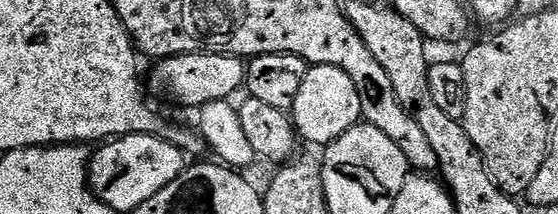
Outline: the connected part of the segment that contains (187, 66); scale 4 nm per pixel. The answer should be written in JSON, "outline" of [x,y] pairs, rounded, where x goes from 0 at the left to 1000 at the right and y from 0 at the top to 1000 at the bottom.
{"outline":[[[332,248],[321,266],[292,266],[265,360],[265,397],[283,435],[335,491],[341,509],[360,514],[373,481],[412,472],[425,416],[441,388],[443,290],[432,266],[407,248]]]}

